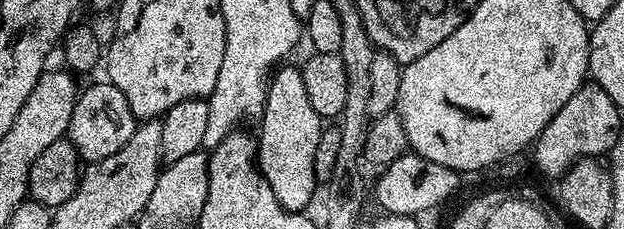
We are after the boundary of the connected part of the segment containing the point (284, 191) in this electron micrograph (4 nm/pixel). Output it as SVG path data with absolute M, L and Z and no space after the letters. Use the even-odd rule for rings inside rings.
M280 66L271 73L266 84L266 95L262 115L259 117L260 136L258 135L258 163L260 173L266 178L270 190L274 190L274 198L285 212L304 212L316 192L318 181L314 174L314 150L318 146L318 138L322 131L322 117L310 106L310 98L306 95L306 82L302 82L300 68L284 68Z

